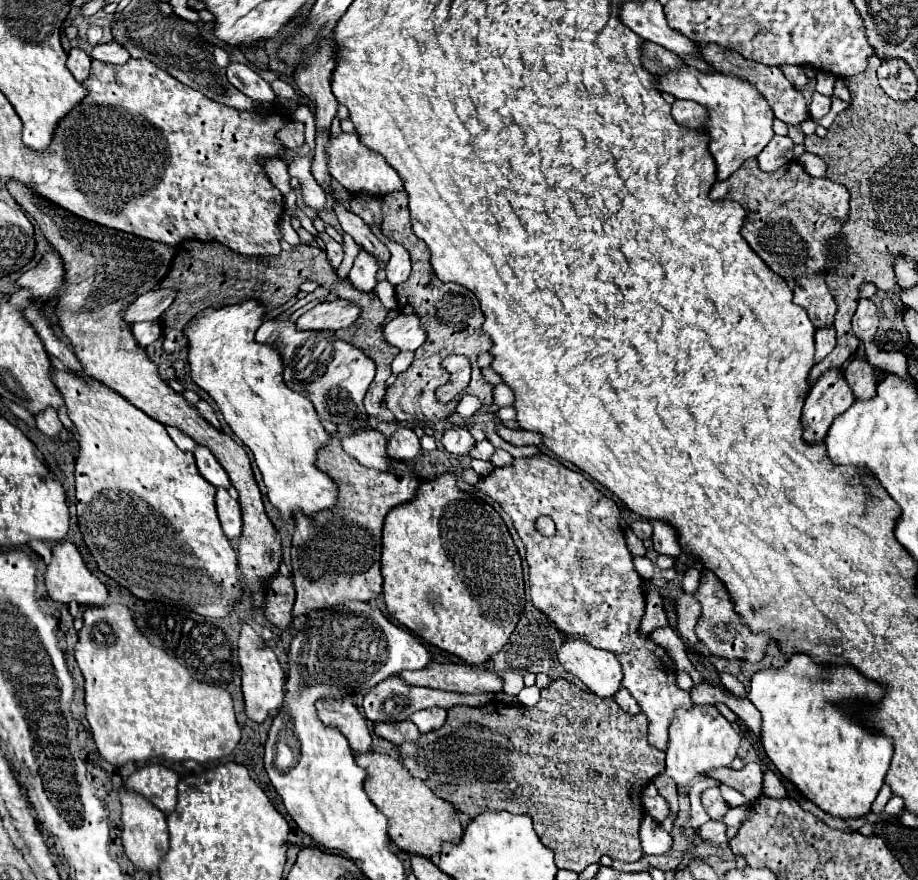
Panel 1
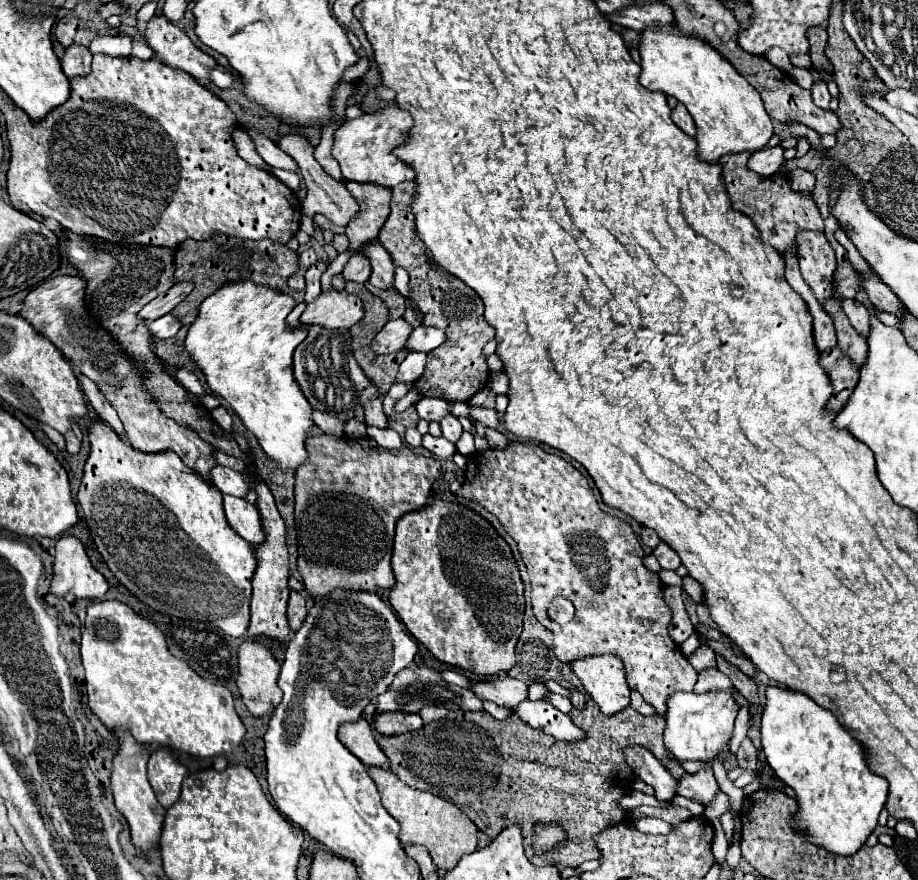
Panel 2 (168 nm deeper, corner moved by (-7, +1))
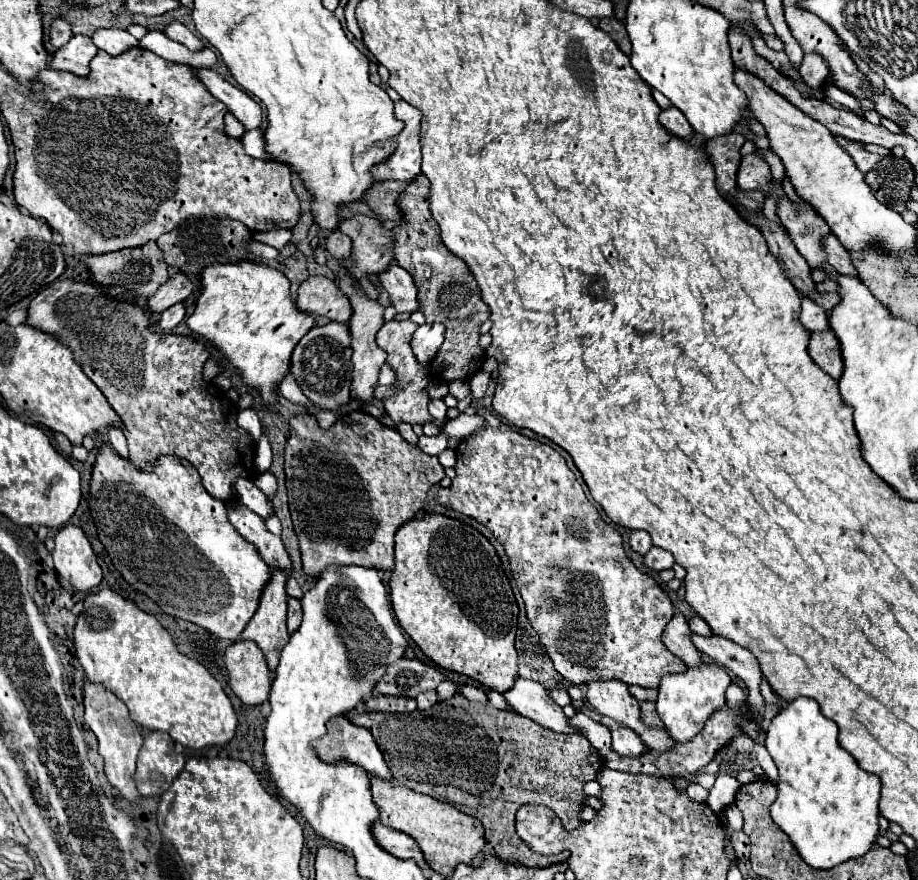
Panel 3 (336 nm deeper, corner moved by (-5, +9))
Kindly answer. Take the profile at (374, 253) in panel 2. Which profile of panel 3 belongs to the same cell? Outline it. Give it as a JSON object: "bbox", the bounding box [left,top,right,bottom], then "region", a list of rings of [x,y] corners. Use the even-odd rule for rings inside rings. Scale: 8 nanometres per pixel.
{"bbox":[377,263,419,313],"region":[[[397,263],[389,265],[387,271],[377,273],[377,279],[383,285],[383,289],[389,293],[391,305],[397,311],[409,311],[409,313],[413,313],[413,311],[419,309],[415,283],[413,283],[411,275],[405,269],[401,269]]]}

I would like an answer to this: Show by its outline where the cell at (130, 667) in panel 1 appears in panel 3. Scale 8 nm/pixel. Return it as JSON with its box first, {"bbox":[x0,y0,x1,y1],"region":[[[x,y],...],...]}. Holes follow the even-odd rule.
{"bbox":[75,589,237,749],"region":[[[111,589],[87,595],[83,605],[85,609],[77,617],[75,625],[75,655],[85,669],[89,683],[101,683],[107,691],[121,699],[127,705],[131,719],[139,727],[165,731],[171,735],[173,741],[181,743],[183,747],[203,749],[209,745],[225,745],[233,739],[237,729],[237,715],[221,683],[215,681],[201,663],[181,655],[171,635],[151,613],[137,609],[133,603],[125,601]]]}

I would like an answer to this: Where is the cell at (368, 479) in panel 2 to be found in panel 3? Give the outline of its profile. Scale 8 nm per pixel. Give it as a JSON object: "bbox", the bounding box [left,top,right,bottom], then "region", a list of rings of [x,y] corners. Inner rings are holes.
{"bbox":[285,411,445,577],"region":[[[351,411],[331,429],[321,429],[313,415],[293,417],[285,447],[285,475],[303,571],[309,577],[319,577],[331,565],[363,565],[391,571],[395,531],[417,515],[429,487],[445,477],[445,469],[435,455],[427,455],[417,445],[409,445],[395,429],[385,427],[365,411]]]}

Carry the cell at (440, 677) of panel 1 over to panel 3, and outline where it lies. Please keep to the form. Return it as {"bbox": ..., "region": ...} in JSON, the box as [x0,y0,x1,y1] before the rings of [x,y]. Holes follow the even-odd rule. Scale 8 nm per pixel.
{"bbox":[503,679,573,733],"region":[[[517,679],[513,687],[503,693],[503,697],[517,713],[537,721],[539,725],[557,733],[573,733],[561,707],[547,697],[543,685],[527,679]]]}

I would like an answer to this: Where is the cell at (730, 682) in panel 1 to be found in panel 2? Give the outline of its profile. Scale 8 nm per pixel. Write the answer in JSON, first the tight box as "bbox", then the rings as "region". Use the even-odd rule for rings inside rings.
{"bbox":[687,643,715,671],"region":[[[703,643],[703,645],[701,645],[691,657],[687,657],[687,659],[689,659],[689,663],[691,663],[697,671],[715,667],[715,653],[713,653],[713,649],[711,649],[707,643]]]}

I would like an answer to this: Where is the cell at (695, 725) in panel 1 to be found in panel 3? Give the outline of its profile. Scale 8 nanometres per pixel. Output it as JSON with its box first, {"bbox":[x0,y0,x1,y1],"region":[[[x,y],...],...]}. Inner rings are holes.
{"bbox":[657,663,731,743],"region":[[[707,663],[705,667],[689,667],[685,673],[667,675],[661,679],[659,685],[659,699],[657,699],[657,713],[665,723],[667,733],[677,743],[691,741],[709,721],[709,717],[725,705],[725,691],[731,685],[729,673],[715,665]]]}

